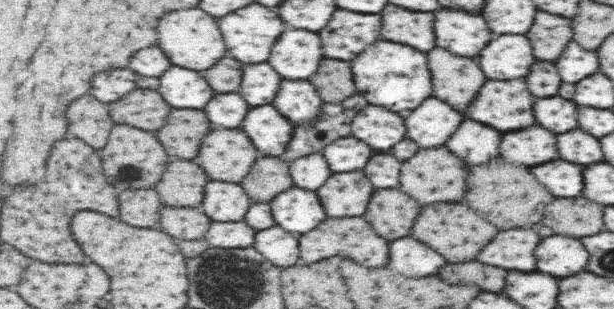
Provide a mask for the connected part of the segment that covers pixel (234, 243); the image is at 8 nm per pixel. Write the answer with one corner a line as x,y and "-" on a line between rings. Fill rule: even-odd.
245,221
212,222
205,239
210,247
245,249
254,243
256,229

